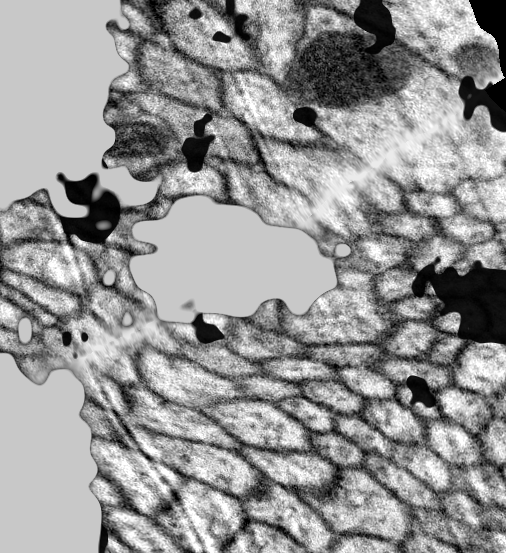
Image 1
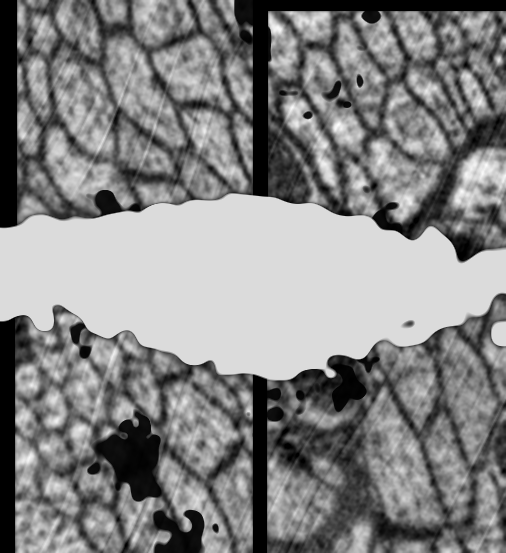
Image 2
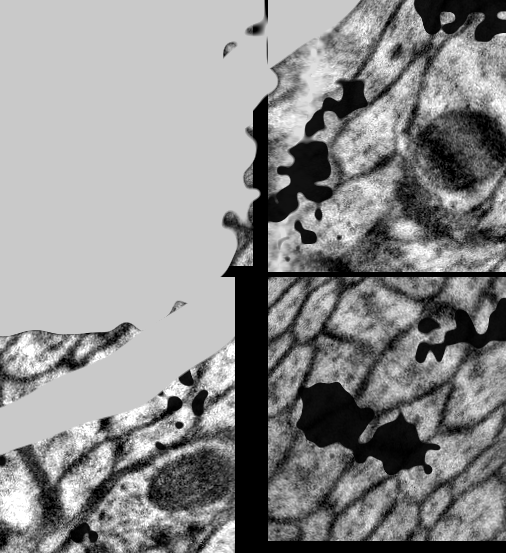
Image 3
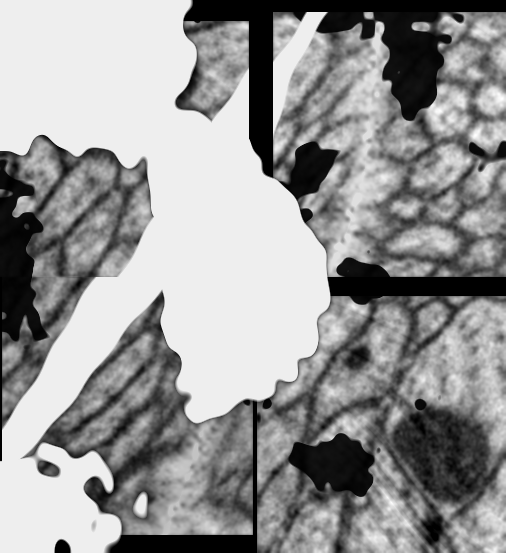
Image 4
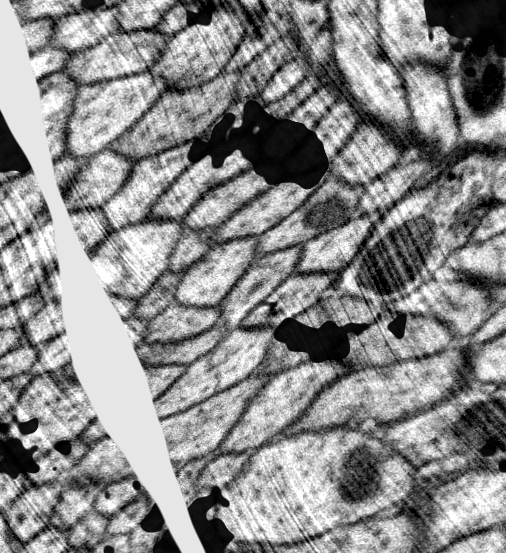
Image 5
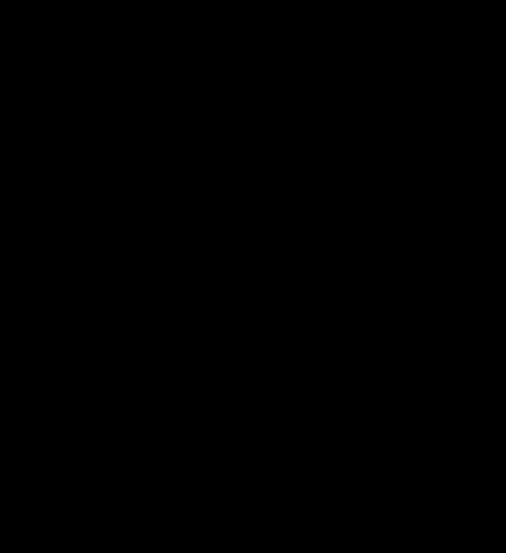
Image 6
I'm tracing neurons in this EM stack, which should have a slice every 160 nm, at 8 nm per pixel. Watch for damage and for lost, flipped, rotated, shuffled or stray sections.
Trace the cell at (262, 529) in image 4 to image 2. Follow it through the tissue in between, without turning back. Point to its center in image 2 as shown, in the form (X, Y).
(451, 476)

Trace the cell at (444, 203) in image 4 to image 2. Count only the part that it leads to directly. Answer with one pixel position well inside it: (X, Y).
(87, 393)

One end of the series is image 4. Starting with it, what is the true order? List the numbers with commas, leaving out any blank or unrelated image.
4, 1, 3, 2, 5

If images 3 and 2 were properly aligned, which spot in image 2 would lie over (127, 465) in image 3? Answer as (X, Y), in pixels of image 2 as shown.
(335, 195)

